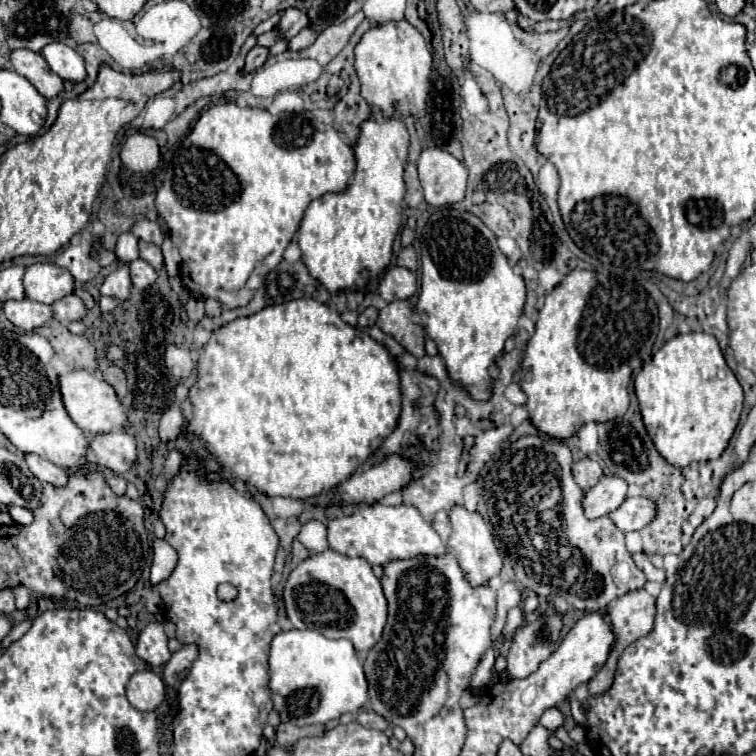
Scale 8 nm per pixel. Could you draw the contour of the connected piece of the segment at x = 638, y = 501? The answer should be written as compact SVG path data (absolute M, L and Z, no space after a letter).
M636 496L636 498L626 498L622 506L608 516L622 532L632 532L632 530L642 530L654 518L654 514L656 514L654 502Z

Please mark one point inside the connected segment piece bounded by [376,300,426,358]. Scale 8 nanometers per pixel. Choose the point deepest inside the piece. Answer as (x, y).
(395, 318)

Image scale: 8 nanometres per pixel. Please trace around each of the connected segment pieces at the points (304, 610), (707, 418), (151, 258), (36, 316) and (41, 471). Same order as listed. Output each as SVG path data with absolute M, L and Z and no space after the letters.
M326 550L322 554L312 554L300 562L288 576L284 586L284 610L294 628L310 628L326 638L348 638L356 650L370 650L382 636L386 624L386 598L380 580L372 574L372 568L364 558L344 558L336 550Z
M678 334L668 340L634 378L642 422L662 458L680 468L718 458L728 446L742 412L742 386L728 368L714 336Z
M138 240L138 252L140 252L140 258L146 260L148 264L152 264L156 270L162 266L164 262L164 256L162 256L162 250L154 244L148 244L144 240Z
M28 298L24 300L8 300L2 304L4 316L20 330L34 330L38 326L44 326L52 320L52 308L44 306L40 302L32 302Z
M26 454L26 464L40 482L48 482L54 486L66 486L66 482L68 482L66 470L58 468L56 464L52 464L52 462L36 456L36 454Z

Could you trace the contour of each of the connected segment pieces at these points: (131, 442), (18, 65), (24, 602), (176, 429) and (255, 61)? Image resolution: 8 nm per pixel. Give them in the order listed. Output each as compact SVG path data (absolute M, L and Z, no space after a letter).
M122 430L92 434L90 452L98 466L104 466L116 474L124 474L136 462L136 440Z
M12 50L10 54L12 68L28 78L28 82L44 96L54 98L62 92L62 78L50 70L50 66L44 62L44 58L38 52L32 50Z
M16 586L16 588L12 588L12 592L14 592L14 596L16 596L16 608L18 608L18 610L28 608L28 602L30 602L30 592L28 592L28 588Z
M174 402L166 412L164 416L160 418L160 426L158 426L158 436L162 442L170 442L170 440L176 440L182 432L182 424L184 424L184 416L182 416L182 410L178 406L178 402Z
M254 46L248 54L246 54L246 64L244 64L244 72L254 72L258 70L266 58L270 54L270 48L262 48L262 46Z

